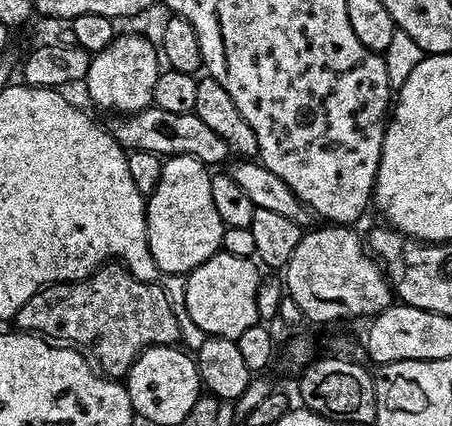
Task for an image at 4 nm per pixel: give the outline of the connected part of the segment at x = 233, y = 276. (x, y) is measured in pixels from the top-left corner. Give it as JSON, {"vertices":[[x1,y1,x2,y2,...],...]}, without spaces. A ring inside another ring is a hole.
{"vertices":[[224,251,192,269,185,277,185,302,199,331,210,337,226,337,236,341,243,331,247,331,247,327,258,324,255,295,262,276,262,270,253,257,240,257]]}

